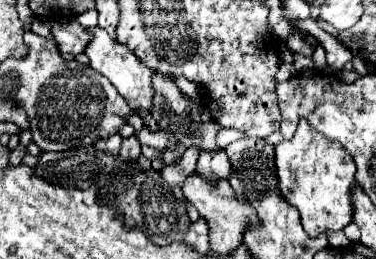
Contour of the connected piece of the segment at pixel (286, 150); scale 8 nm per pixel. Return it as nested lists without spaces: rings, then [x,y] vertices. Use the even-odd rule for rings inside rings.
[[[299,121],[299,127],[289,141],[281,141],[275,147],[275,165],[279,175],[279,189],[283,197],[299,209],[301,225],[309,237],[317,237],[327,229],[339,231],[351,221],[349,189],[355,181],[353,157],[341,147],[323,137],[313,137],[309,123]]]

